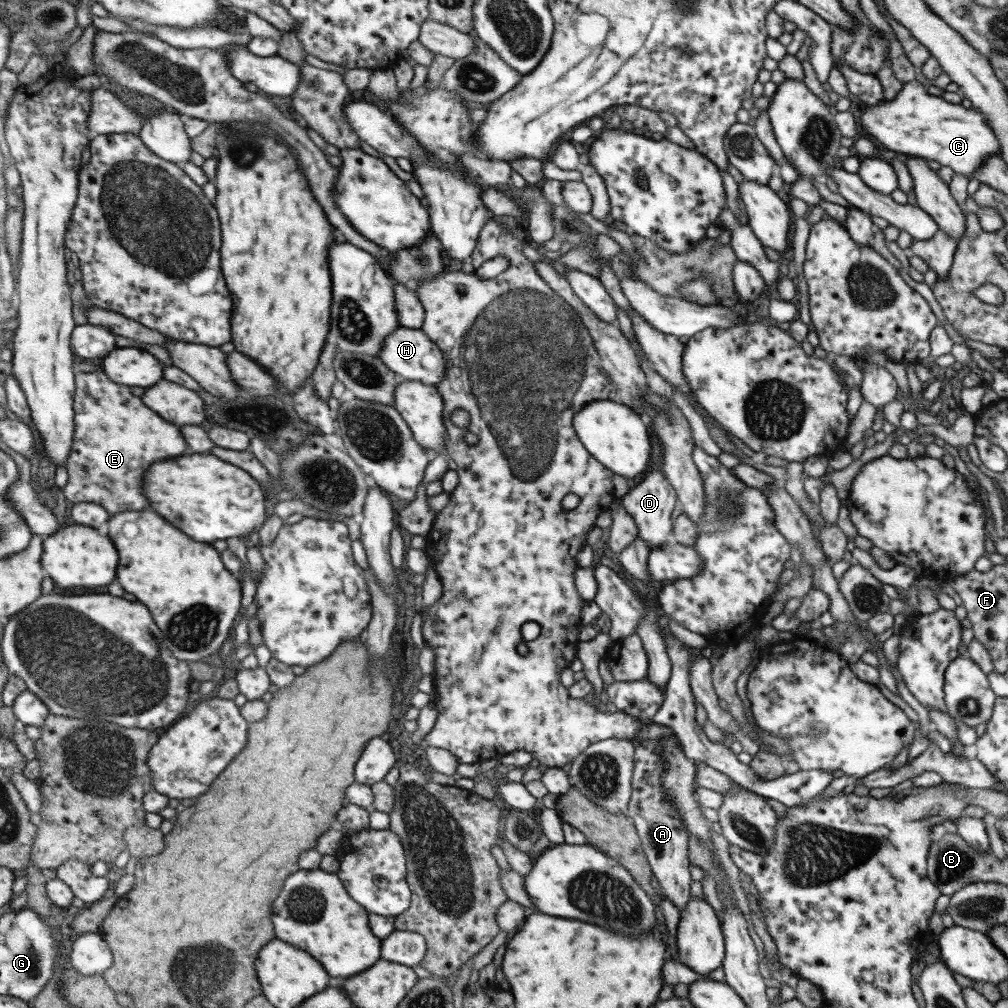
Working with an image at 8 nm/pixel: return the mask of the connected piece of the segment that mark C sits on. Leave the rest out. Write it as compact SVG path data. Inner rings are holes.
M915 78L900 84L893 100L879 102L877 106L867 106L861 110L859 126L867 137L880 147L898 154L933 160L948 166L954 173L967 178L983 162L984 158L999 155L999 143L981 113L963 104L950 104L937 96L930 96Z

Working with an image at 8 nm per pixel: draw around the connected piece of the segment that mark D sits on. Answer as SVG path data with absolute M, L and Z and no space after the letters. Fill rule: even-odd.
M659 470L647 471L645 477L620 497L623 508L636 524L638 534L648 550L655 550L671 540L671 512L677 506L676 494L673 487Z

